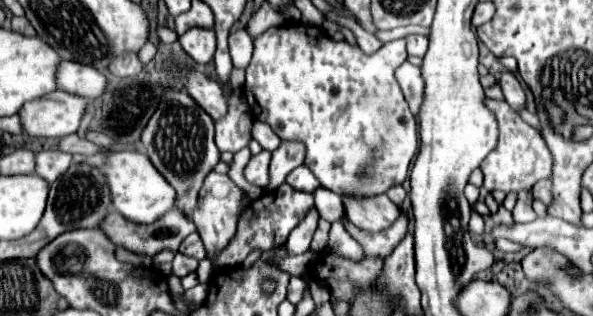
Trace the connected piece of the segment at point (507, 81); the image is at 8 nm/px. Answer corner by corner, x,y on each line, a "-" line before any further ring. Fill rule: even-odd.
502,72
502,76
500,76
500,80
498,80
498,82
500,82
500,88
502,88
502,92
504,92
506,102
508,102
514,110
518,110
518,108
526,106
524,90
522,90
522,86
520,86
518,78
516,78
512,72

